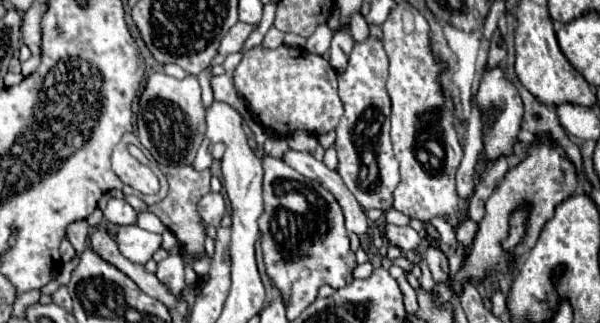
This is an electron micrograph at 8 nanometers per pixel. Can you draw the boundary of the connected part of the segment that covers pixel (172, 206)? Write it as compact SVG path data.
M163 167L163 173L167 175L167 181L169 181L169 193L163 201L155 203L155 205L145 205L143 201L135 201L133 209L137 213L141 211L151 211L153 215L157 215L163 225L167 225L171 229L171 233L177 237L179 245L191 253L191 255L205 255L205 249L203 249L203 239L205 239L205 229L203 225L199 223L201 217L197 215L197 201L209 193L209 179L211 179L211 173L209 169L205 171L195 171L193 167Z

